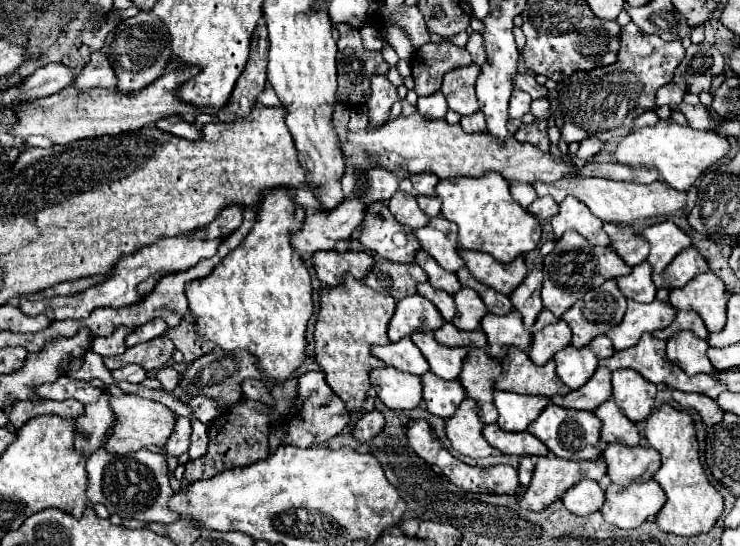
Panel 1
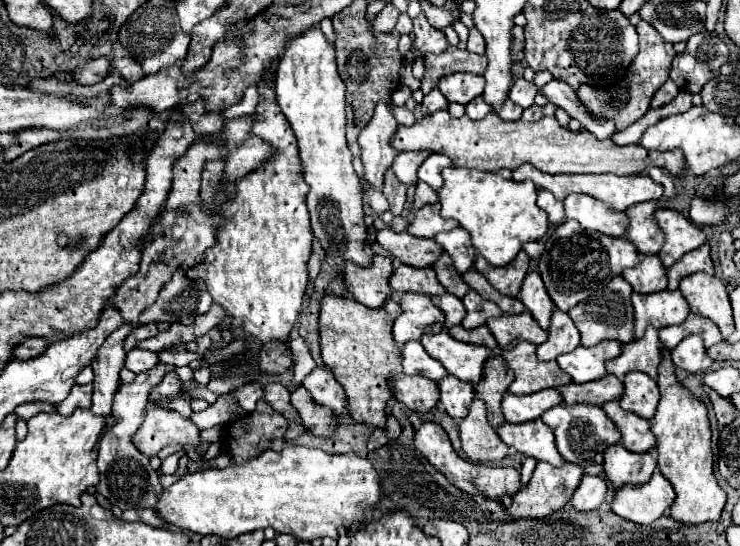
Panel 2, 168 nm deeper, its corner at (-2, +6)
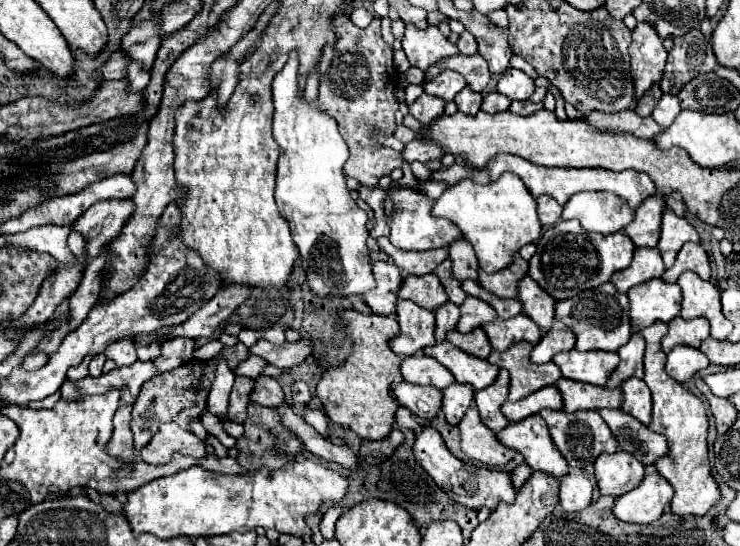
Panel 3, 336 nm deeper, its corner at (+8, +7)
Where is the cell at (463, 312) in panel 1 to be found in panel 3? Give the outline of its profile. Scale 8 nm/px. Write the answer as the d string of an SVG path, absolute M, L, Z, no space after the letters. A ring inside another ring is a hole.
M467 296L459 308L461 308L461 318L459 318L457 330L463 334L483 326L485 322L493 322L497 318L497 312L487 302L477 300L473 296Z

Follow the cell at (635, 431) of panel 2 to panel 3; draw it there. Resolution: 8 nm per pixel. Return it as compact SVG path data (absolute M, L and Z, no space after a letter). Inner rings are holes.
M601 408L601 418L611 428L613 436L619 442L619 448L633 454L643 464L653 464L667 452L667 440L661 434L655 434L637 418L625 414L623 410Z

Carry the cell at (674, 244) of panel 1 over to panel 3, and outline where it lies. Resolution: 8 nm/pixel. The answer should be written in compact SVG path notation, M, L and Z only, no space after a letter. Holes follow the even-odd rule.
M665 208L663 212L663 222L661 222L661 238L659 238L659 252L663 256L665 266L673 266L677 252L681 250L681 246L685 242L699 242L697 230L685 220L679 218L675 212L671 212L669 208Z

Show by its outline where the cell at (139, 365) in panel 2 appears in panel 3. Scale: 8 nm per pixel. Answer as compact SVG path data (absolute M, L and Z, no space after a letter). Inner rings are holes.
M153 342L151 346L139 346L137 356L139 356L139 360L147 362L147 360L153 360L157 356L157 350L159 350L159 342Z

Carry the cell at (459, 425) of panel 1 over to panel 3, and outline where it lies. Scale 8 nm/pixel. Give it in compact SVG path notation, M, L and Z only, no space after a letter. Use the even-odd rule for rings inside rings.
M469 406L463 420L459 422L461 430L461 450L477 462L487 466L503 466L513 460L515 452L505 448L495 434L481 422L479 412L475 406Z

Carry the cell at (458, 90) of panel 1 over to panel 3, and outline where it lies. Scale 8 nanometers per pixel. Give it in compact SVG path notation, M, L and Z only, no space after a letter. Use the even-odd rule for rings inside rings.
M443 70L443 74L435 76L431 82L427 82L423 86L423 90L431 96L437 96L437 98L443 98L445 102L453 100L463 88L467 86L465 78L461 78L461 74L453 72L453 70Z

